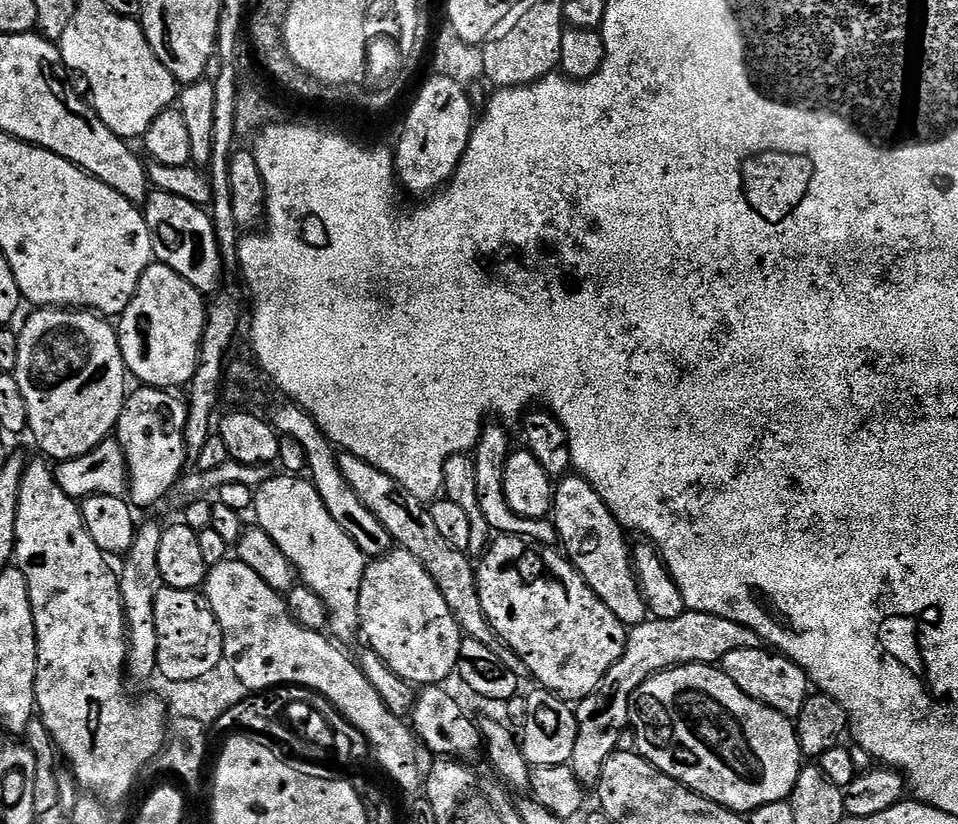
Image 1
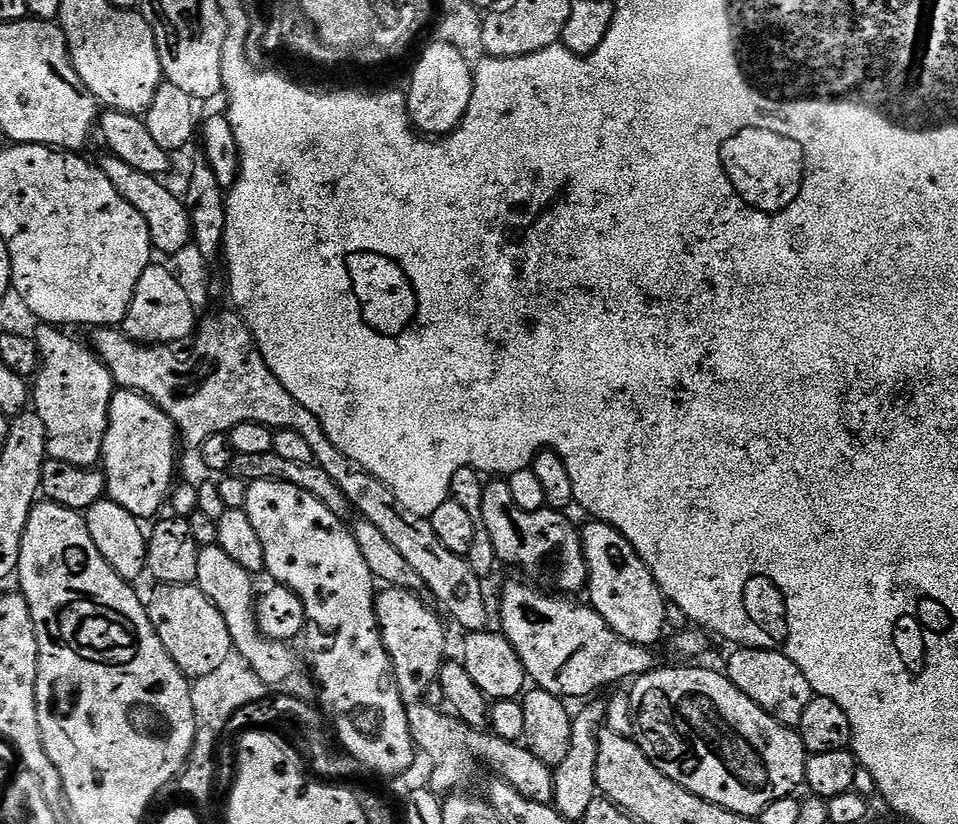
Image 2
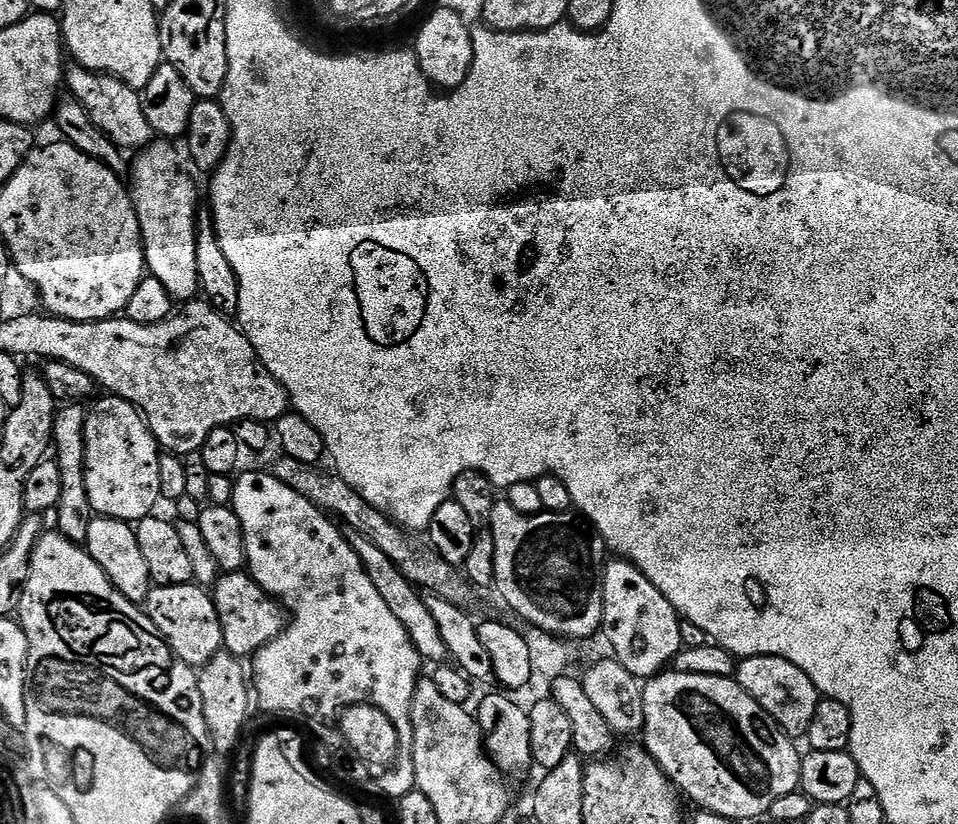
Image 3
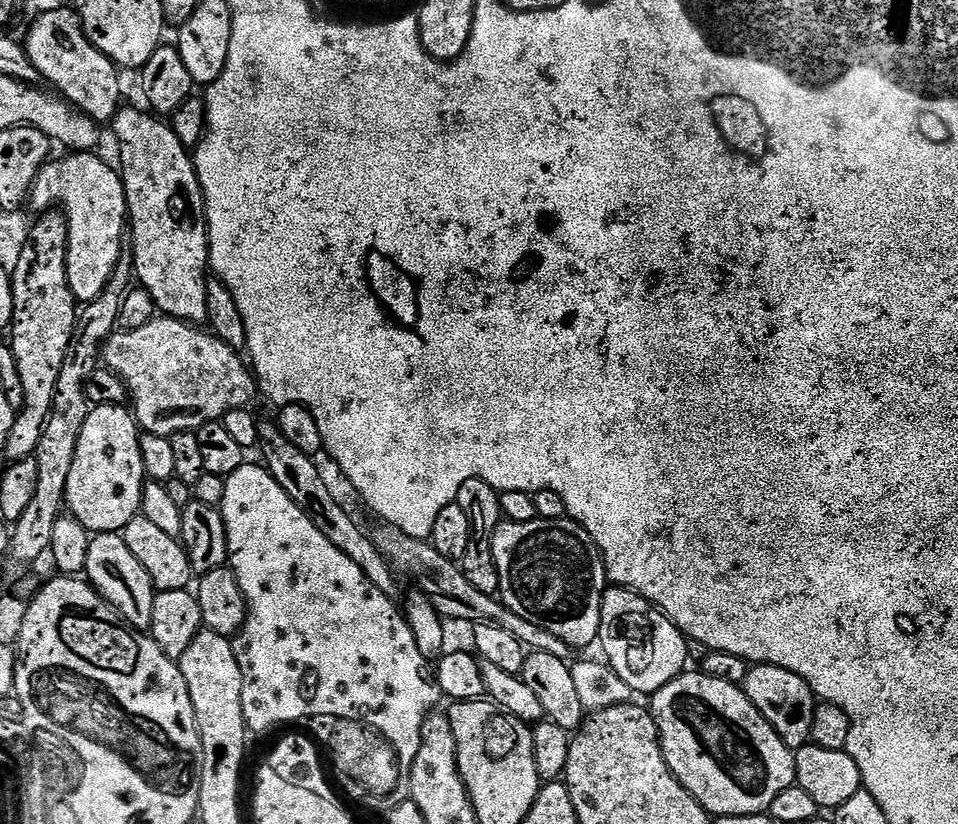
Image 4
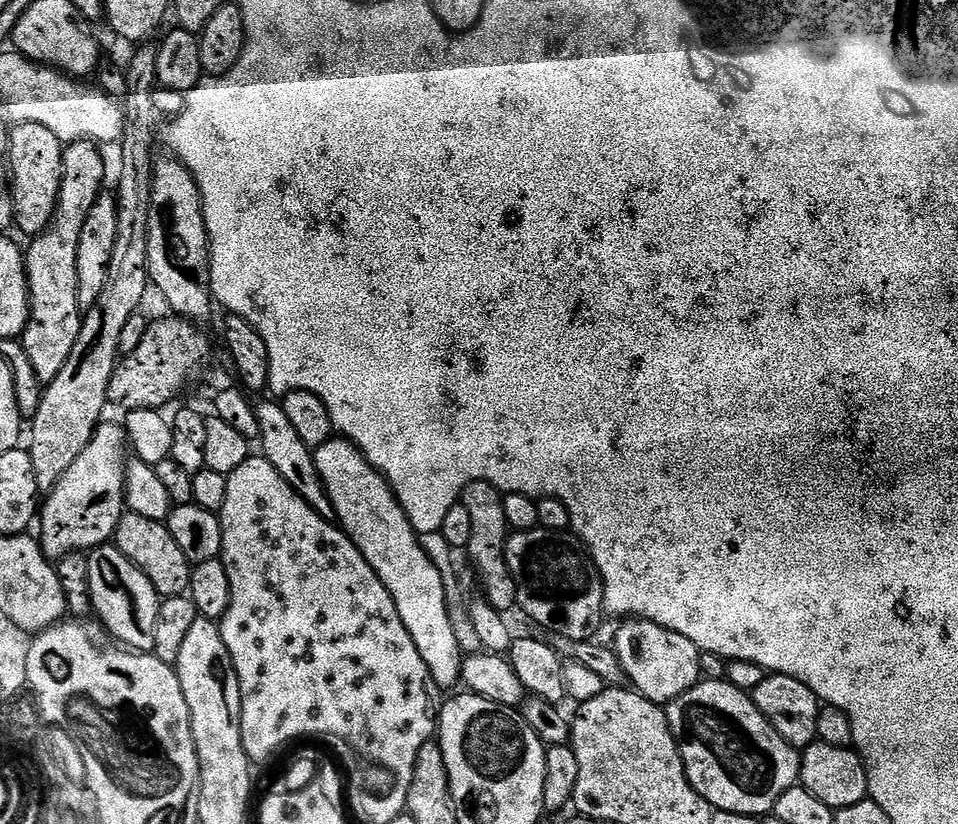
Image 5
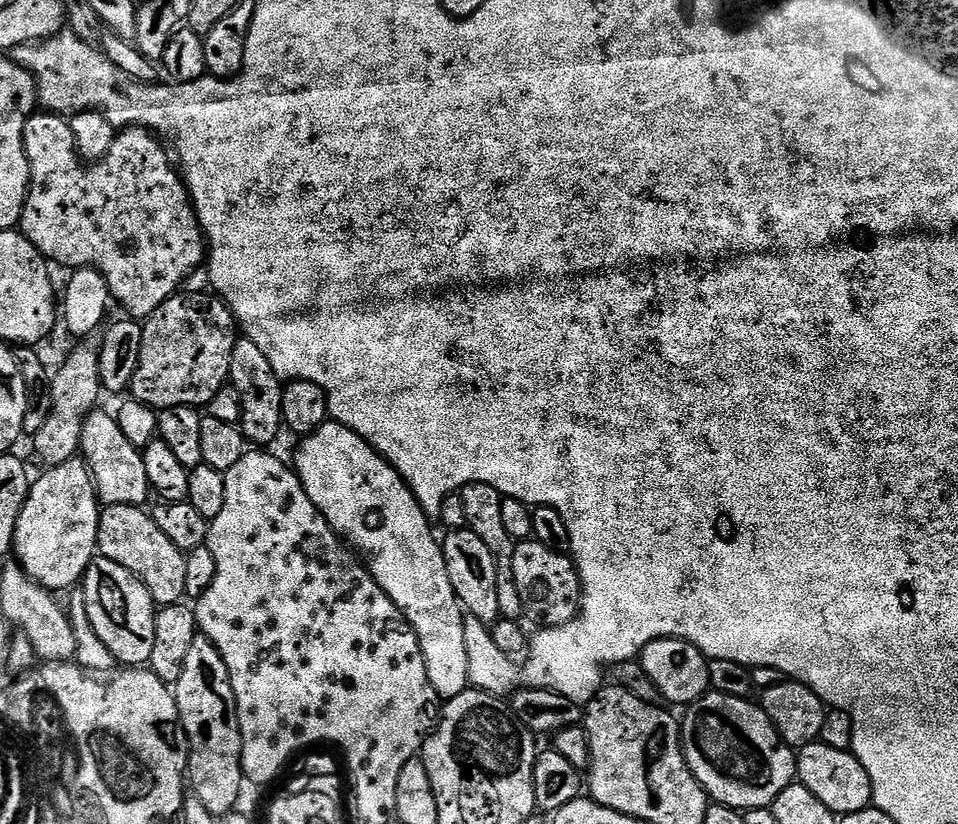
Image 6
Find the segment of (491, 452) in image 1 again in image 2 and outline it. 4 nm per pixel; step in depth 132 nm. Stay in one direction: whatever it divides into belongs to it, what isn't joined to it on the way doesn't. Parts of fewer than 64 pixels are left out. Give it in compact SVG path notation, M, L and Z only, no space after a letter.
M492 478L484 485L482 519L486 522L486 530L490 530L497 561L501 565L521 568L529 581L549 584L544 586L557 593L583 593L588 582L588 563L580 541L581 529L575 528L564 516L567 515L563 511L547 506L533 512L522 510L510 495L507 479Z

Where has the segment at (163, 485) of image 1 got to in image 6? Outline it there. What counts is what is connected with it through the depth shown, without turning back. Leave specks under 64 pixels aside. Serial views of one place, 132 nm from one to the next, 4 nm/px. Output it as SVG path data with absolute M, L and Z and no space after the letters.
M83 459L67 460L62 466L44 470L37 480L35 477L22 506L22 514L18 514L12 543L15 559L24 573L53 594L59 593L59 588L75 589L97 555L101 511L92 473Z

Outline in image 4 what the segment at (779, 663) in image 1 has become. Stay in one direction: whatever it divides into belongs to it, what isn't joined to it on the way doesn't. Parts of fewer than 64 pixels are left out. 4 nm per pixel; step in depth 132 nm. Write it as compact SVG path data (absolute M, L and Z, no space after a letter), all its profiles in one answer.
M753 664L748 669L742 687L750 702L754 702L766 722L774 726L774 730L784 739L788 748L795 750L811 741L814 710L818 701L808 683L798 678L798 674L790 674L790 670L782 670L782 666L773 664Z

